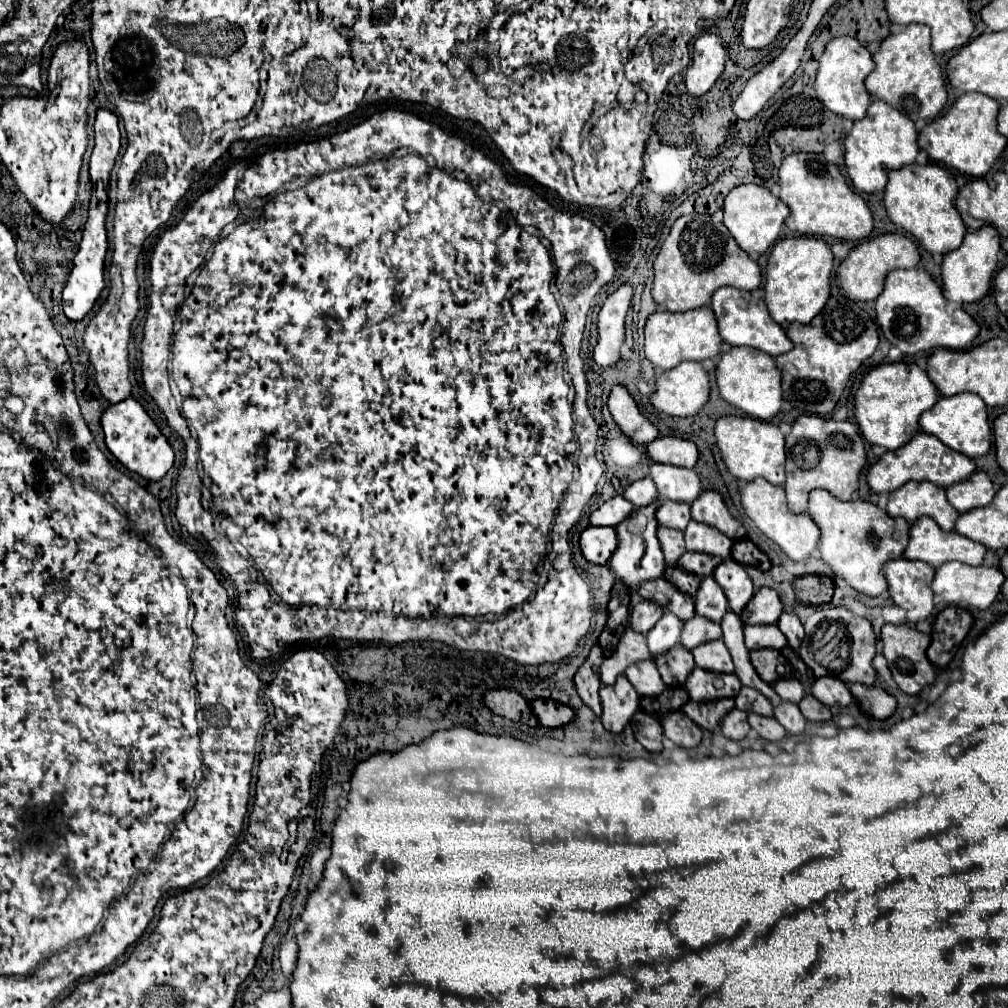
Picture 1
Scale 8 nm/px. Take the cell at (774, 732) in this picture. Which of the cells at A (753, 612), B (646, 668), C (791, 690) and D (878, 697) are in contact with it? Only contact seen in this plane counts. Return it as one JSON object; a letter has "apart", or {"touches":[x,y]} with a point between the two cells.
{"A":"apart","B":"apart","C":"apart","D":"apart"}

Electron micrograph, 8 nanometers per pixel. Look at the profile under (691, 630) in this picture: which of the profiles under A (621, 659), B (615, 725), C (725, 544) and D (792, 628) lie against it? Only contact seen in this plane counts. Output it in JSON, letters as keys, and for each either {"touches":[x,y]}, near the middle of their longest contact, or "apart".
{"A":"apart","B":"apart","C":"apart","D":"apart"}

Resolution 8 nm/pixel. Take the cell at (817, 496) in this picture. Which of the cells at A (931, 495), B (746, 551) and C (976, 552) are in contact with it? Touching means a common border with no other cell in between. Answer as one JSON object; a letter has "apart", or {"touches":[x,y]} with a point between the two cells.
{"A":{"touches":[895,517]},"B":"apart","C":{"touches":[908,539]}}

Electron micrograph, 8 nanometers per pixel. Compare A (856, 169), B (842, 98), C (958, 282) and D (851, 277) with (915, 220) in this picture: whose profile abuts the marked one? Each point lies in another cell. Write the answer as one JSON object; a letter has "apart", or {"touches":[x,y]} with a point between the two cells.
{"A":{"touches":[895,169]},"B":"apart","C":{"touches":[959,246]},"D":{"touches":[914,240]}}

